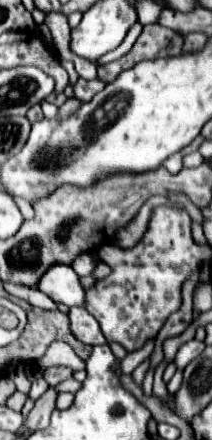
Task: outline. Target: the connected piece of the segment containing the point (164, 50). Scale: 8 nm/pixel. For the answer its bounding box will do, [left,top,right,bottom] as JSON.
[98,33,182,83]

